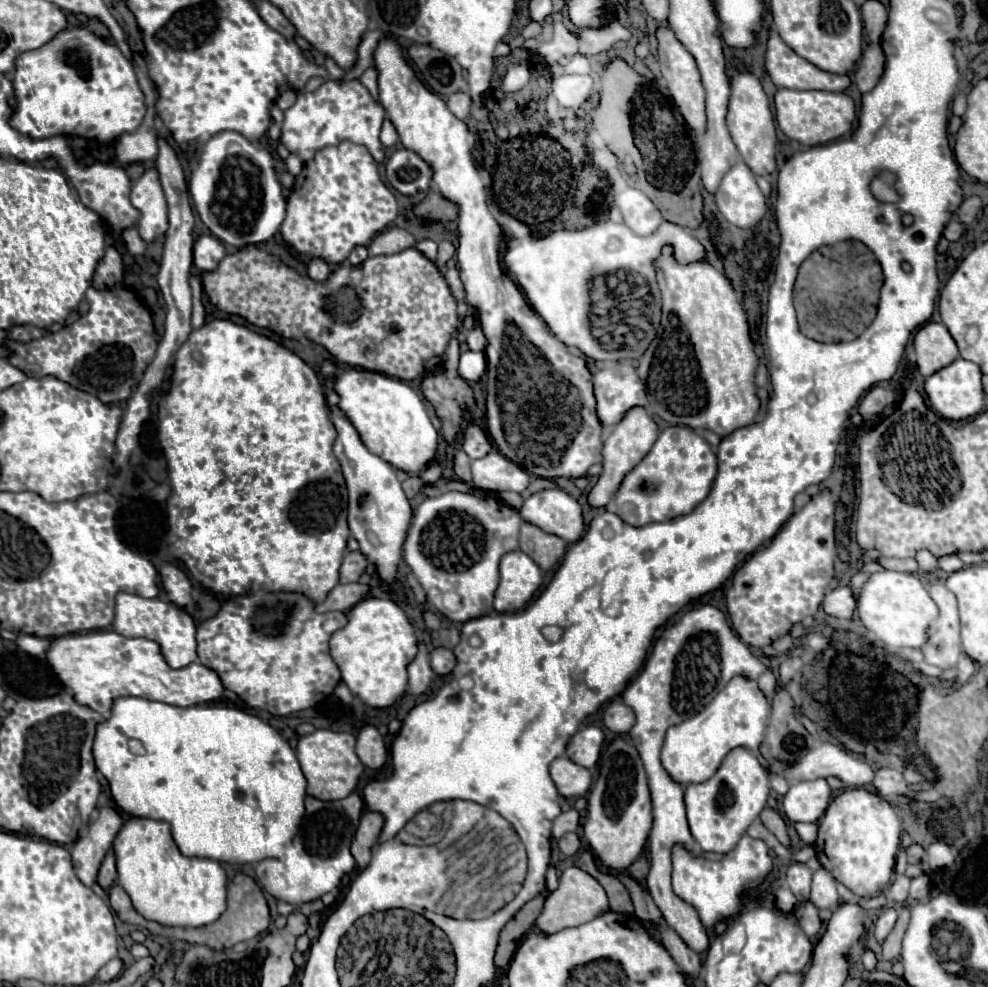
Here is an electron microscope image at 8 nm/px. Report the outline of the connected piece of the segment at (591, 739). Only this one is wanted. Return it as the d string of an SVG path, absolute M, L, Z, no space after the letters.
M593 725L583 727L569 739L565 755L571 761L575 761L577 765L593 769L597 765L597 761L599 761L603 741L605 741L605 735L603 735L603 731L599 727L593 727Z

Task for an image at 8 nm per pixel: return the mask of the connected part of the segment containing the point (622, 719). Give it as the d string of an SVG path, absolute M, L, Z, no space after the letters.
M619 699L617 701L611 701L603 713L603 723L609 731L613 733L629 733L629 729L633 727L633 709L629 709L625 703L621 703Z

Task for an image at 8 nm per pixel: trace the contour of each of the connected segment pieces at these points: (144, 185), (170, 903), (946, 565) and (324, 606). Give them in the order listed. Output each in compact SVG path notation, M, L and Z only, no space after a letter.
M155 167L145 169L145 173L133 183L131 203L139 209L141 217L137 223L139 235L151 243L167 231L167 199L159 183L159 173Z
M131 817L113 843L117 883L129 893L139 915L165 927L205 927L227 909L227 875L213 859L185 857L177 849L165 821Z
M945 555L945 557L939 559L939 567L941 567L943 571L947 571L947 573L953 573L953 571L963 569L965 563L963 563L957 555Z
M339 583L329 597L317 605L317 611L351 611L369 595L371 587L363 583Z

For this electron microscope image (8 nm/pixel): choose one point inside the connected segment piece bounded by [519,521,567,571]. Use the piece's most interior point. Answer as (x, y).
(545, 549)

